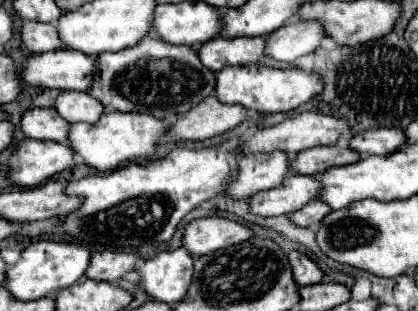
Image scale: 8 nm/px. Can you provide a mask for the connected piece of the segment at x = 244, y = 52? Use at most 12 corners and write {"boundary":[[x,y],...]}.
{"boundary":[[216,37],[198,57],[216,73],[256,65],[264,37]]}

